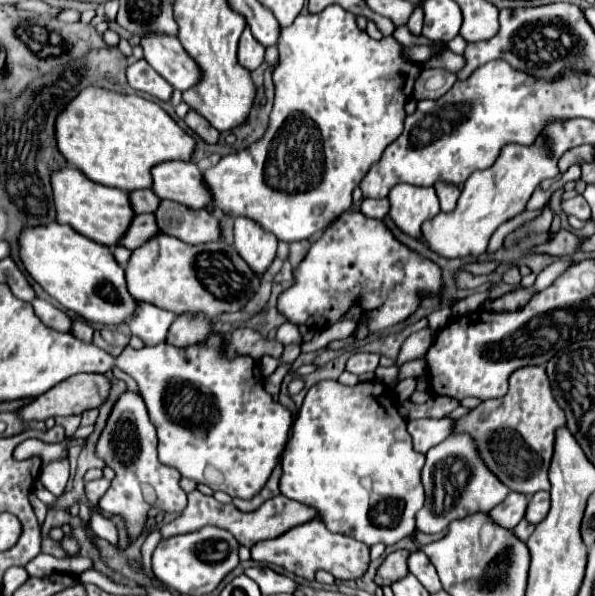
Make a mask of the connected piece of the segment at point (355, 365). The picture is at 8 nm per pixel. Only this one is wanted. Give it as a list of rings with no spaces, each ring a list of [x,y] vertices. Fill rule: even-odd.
[[[355,353],[347,359],[347,365],[345,369],[349,373],[355,373],[355,375],[363,375],[363,373],[369,373],[369,371],[375,371],[379,365],[379,355],[375,353]]]

